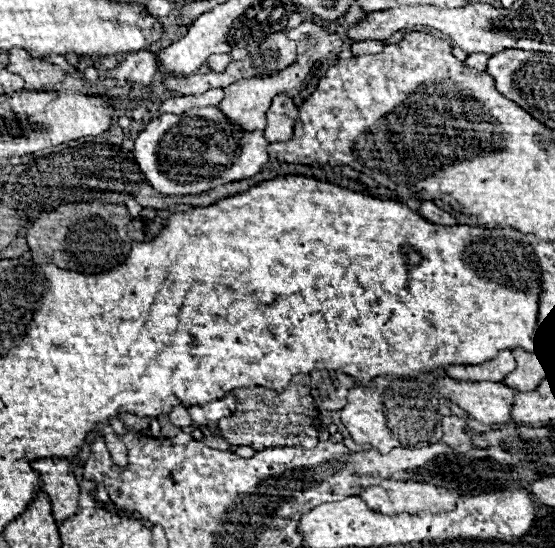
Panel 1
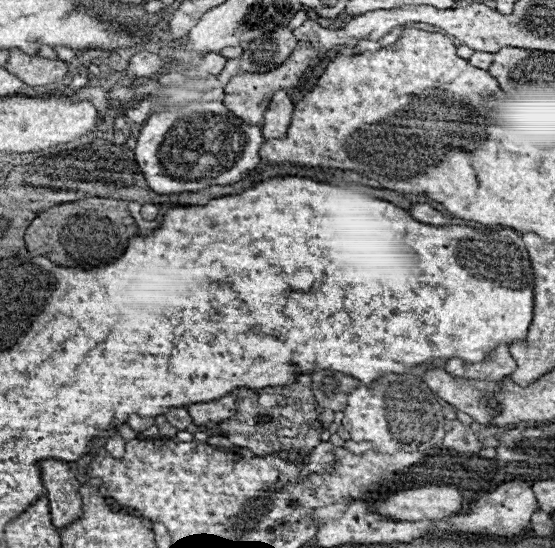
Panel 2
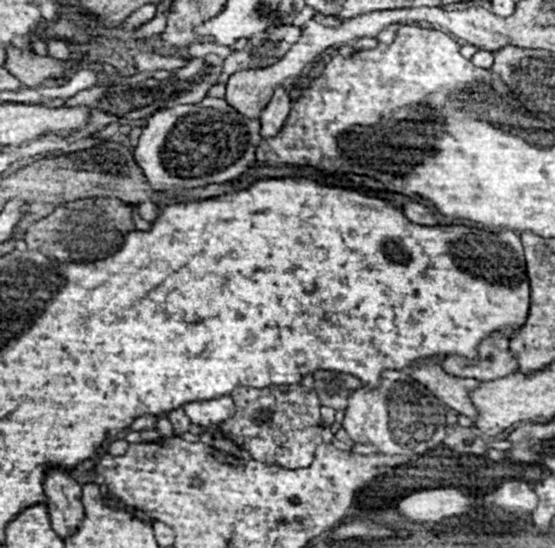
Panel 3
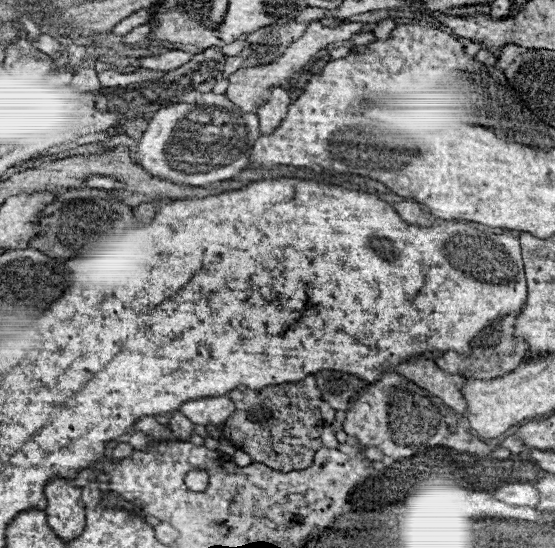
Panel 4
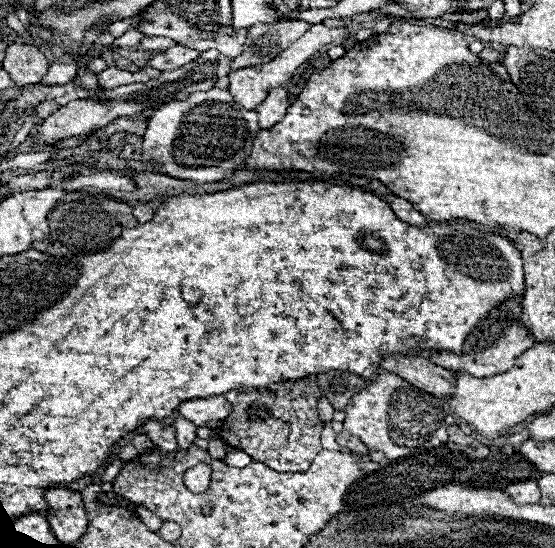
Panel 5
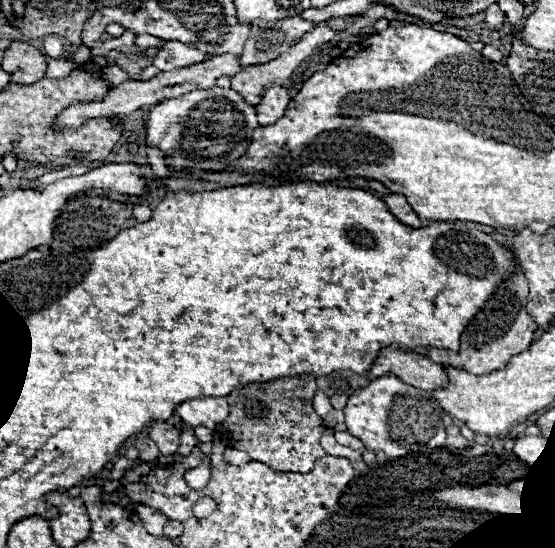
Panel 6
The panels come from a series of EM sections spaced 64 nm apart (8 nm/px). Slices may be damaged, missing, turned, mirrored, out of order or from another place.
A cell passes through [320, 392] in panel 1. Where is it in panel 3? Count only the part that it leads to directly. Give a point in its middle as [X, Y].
[333, 388]

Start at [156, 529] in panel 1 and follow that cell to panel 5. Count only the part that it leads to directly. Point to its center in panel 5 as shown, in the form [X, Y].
[170, 532]

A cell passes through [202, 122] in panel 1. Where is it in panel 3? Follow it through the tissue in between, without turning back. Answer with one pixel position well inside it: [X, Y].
[187, 147]

